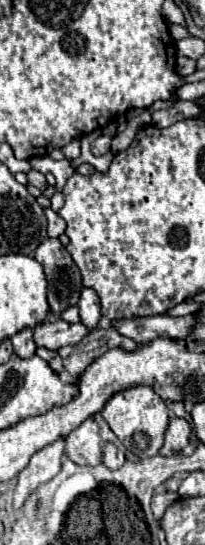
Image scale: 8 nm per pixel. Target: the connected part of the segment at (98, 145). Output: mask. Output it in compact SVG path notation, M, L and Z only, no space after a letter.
M102 134L102 136L98 136L94 142L92 142L92 154L94 156L102 156L102 154L106 154L106 152L110 152L110 136L106 136L106 134Z

